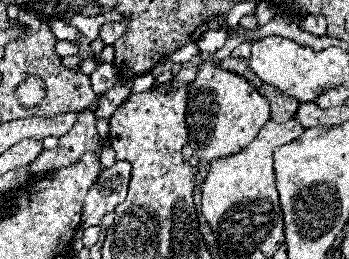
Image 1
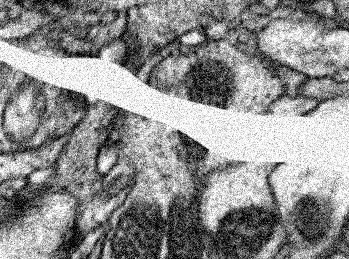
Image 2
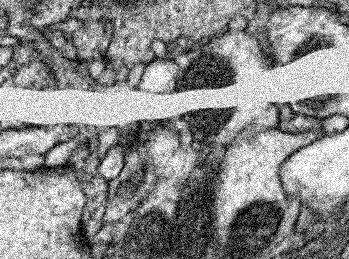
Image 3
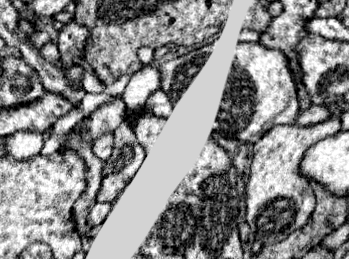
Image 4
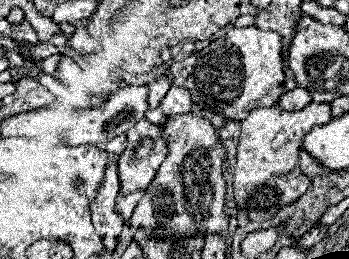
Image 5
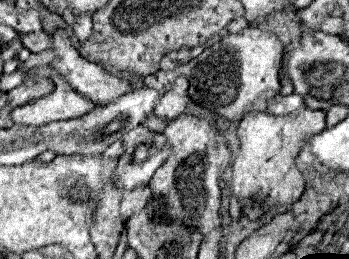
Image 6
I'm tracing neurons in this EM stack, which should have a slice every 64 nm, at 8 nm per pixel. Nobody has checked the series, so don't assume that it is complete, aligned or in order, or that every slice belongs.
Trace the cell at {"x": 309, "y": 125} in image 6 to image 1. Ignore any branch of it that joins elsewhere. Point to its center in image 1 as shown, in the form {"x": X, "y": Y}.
{"x": 239, "y": 199}

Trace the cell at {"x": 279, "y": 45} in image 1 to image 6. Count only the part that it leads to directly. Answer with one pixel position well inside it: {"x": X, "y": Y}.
{"x": 327, "y": 71}

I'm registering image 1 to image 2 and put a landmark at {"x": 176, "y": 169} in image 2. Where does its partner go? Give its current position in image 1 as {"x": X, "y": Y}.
{"x": 179, "y": 161}

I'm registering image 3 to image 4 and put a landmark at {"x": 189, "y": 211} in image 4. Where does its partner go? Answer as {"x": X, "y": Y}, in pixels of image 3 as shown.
{"x": 166, "y": 217}

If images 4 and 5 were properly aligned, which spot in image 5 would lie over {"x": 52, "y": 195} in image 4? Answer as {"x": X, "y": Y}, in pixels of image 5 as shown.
{"x": 60, "y": 189}

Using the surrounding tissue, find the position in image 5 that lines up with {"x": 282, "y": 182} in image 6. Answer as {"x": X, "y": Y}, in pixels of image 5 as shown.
{"x": 287, "y": 175}

